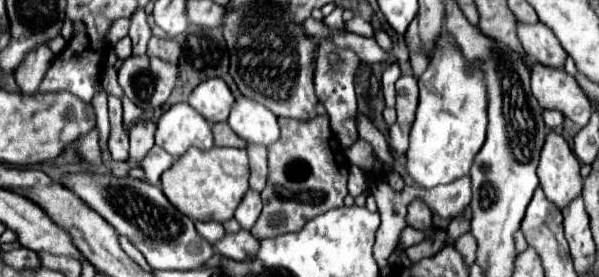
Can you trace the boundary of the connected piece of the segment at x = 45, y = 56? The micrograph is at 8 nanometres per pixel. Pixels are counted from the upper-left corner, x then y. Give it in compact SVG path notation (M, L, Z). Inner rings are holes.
M46 45L38 47L34 53L30 53L24 61L24 65L18 69L16 73L16 83L20 87L22 93L30 95L30 93L36 93L38 91L38 85L48 69L48 65L52 63L52 53Z

